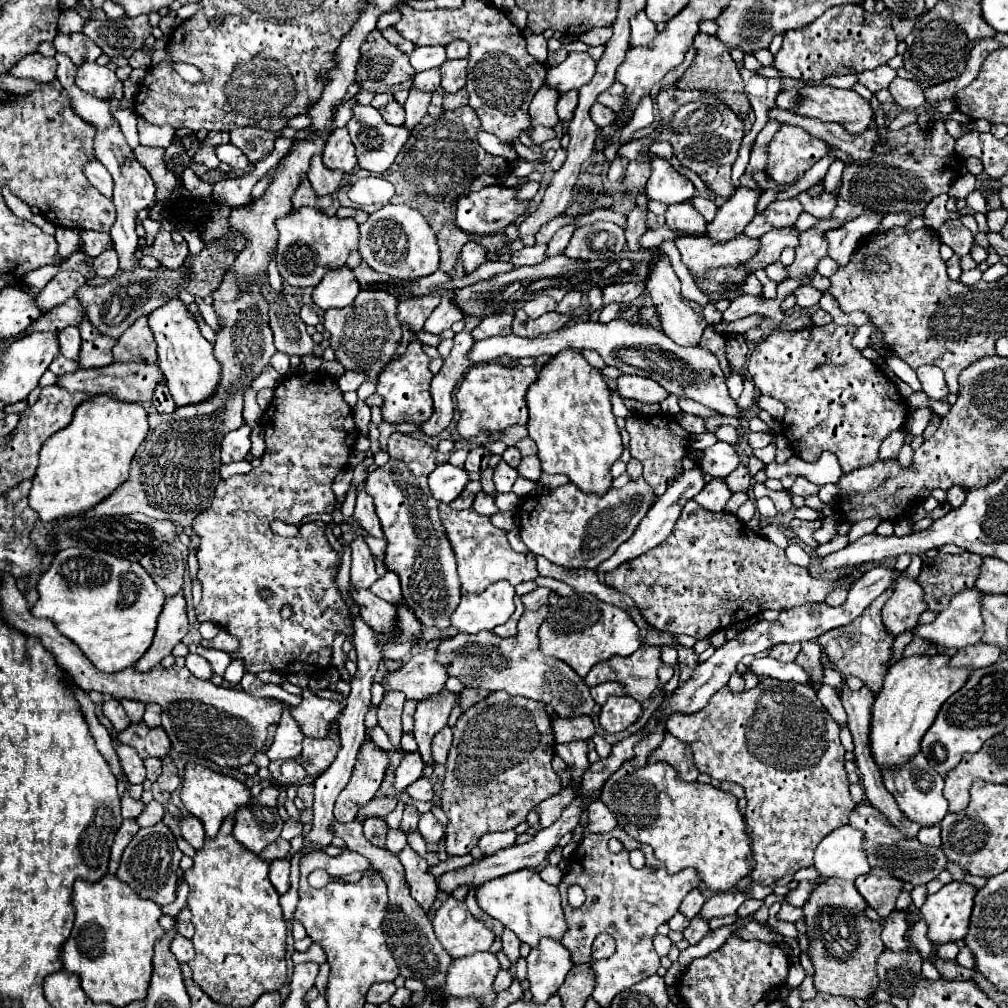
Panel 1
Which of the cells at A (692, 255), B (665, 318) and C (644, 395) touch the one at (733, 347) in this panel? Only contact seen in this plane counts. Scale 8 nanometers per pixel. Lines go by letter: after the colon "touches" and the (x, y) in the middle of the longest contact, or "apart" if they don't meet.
A: apart
B: apart
C: apart

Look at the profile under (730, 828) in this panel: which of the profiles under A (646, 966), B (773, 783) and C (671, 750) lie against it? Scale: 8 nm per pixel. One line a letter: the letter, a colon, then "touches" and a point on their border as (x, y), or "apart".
A: touches (656, 857)
B: touches (751, 842)
C: touches (674, 771)

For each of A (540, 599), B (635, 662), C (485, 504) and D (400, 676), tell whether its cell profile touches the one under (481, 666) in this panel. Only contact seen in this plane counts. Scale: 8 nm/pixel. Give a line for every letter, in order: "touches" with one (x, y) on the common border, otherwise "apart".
A: touches (536, 609)
B: touches (586, 683)
C: apart
D: touches (440, 663)

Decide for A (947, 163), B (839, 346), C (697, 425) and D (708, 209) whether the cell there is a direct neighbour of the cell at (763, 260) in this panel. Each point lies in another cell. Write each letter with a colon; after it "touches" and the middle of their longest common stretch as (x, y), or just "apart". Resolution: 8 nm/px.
A: touches (798, 242)
B: apart
C: apart
D: apart

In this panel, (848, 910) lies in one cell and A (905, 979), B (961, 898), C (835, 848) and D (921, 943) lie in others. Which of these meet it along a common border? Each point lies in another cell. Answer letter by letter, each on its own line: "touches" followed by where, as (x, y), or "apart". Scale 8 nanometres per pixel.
A: touches (876, 966)
B: apart
C: touches (839, 878)
D: apart

